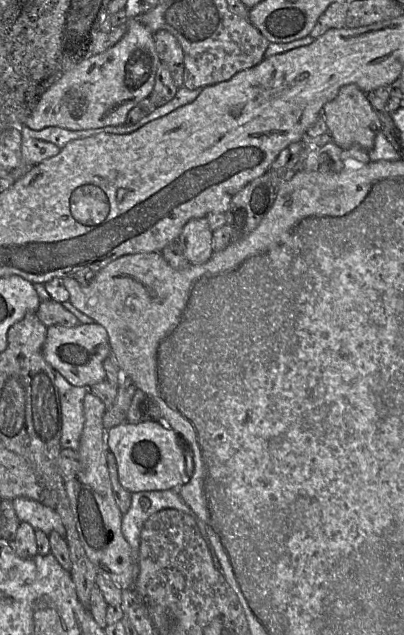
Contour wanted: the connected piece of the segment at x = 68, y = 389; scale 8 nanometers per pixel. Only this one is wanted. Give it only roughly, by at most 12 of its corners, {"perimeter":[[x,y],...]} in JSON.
{"perimeter":[[58,372],[61,447],[78,451],[89,387],[74,386]]}

